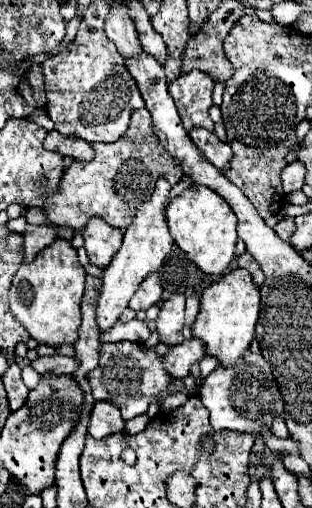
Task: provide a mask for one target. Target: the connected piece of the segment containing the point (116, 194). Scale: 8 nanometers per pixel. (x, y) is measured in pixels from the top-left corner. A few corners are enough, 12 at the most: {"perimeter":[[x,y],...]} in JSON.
{"perimeter":[[139,109],[115,143],[73,161],[45,201],[59,227],[127,229],[159,177],[183,173]]}

